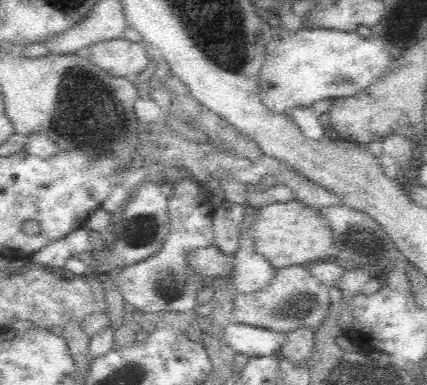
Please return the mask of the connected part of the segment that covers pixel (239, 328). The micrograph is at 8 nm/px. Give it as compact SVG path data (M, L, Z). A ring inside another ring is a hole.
M230 323L224 331L226 345L230 345L236 353L244 353L248 357L278 357L278 351L286 343L286 339L286 333L252 325Z

